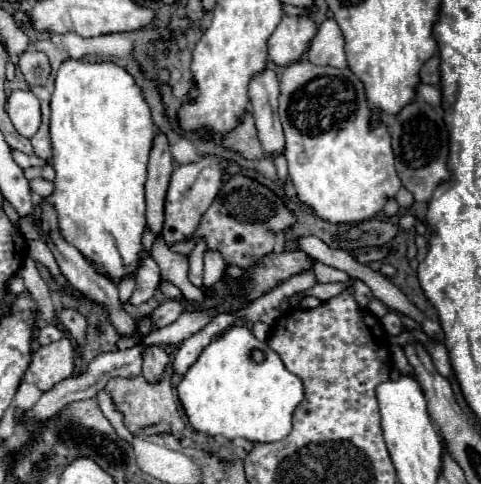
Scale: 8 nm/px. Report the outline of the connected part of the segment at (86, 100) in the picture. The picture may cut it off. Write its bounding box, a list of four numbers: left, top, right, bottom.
[45,59,155,283]

